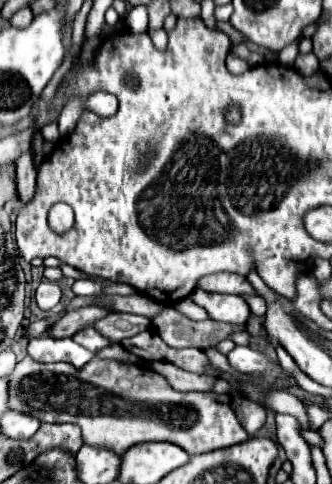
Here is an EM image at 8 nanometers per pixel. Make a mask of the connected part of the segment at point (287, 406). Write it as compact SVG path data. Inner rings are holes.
M272 392L272 394L266 398L266 402L270 402L272 410L276 410L276 412L280 412L280 414L294 414L294 416L298 418L298 422L300 422L302 428L312 430L310 420L308 420L308 414L306 414L306 408L304 408L302 400L298 400L296 396L292 396L292 394L288 394L288 392Z

